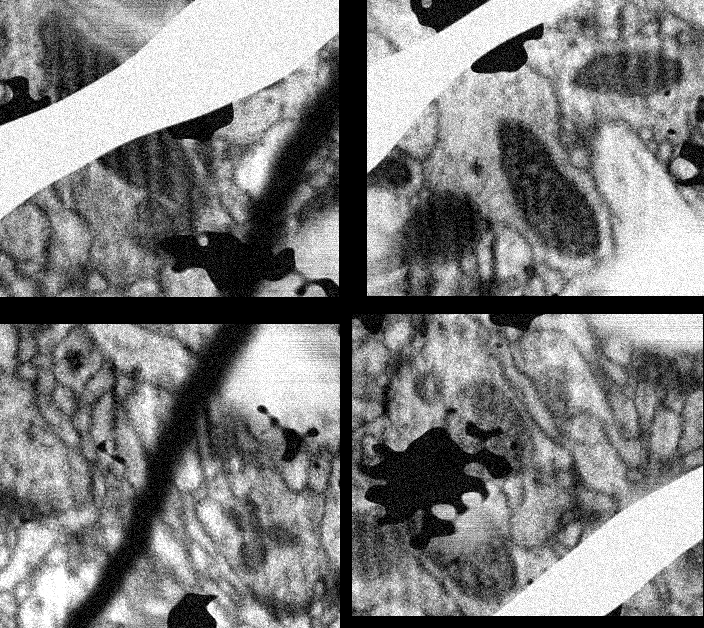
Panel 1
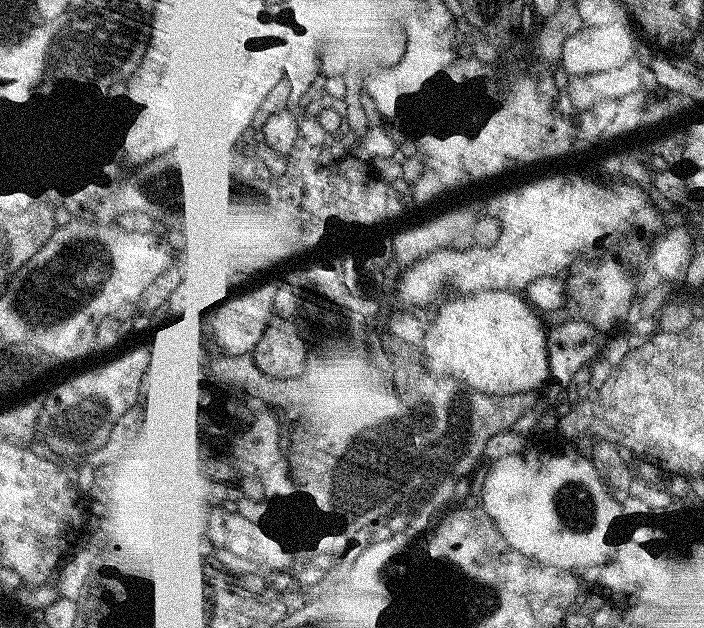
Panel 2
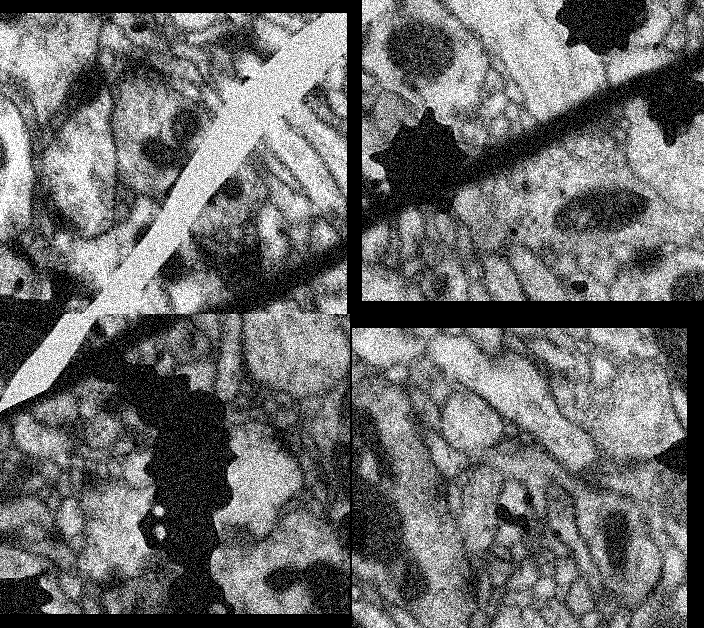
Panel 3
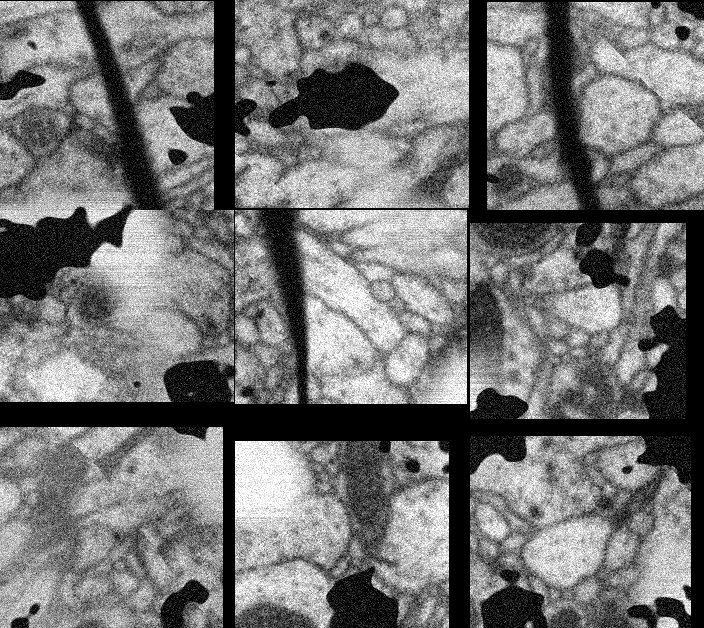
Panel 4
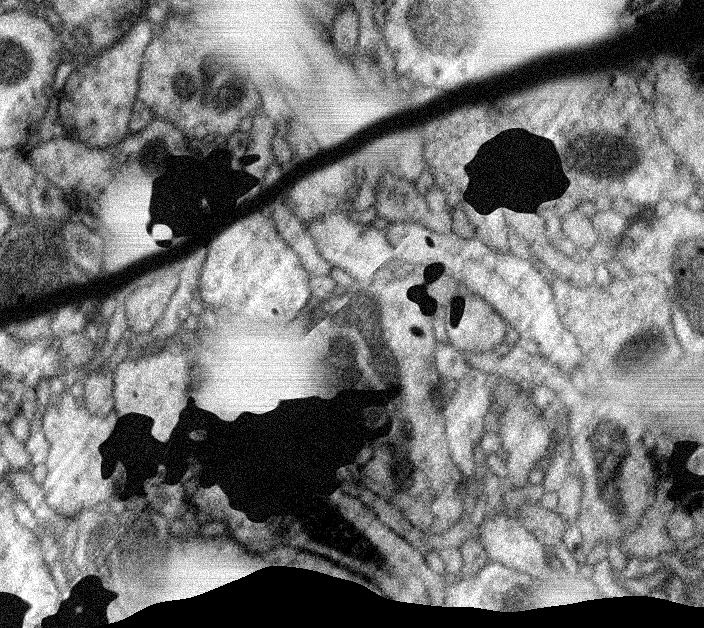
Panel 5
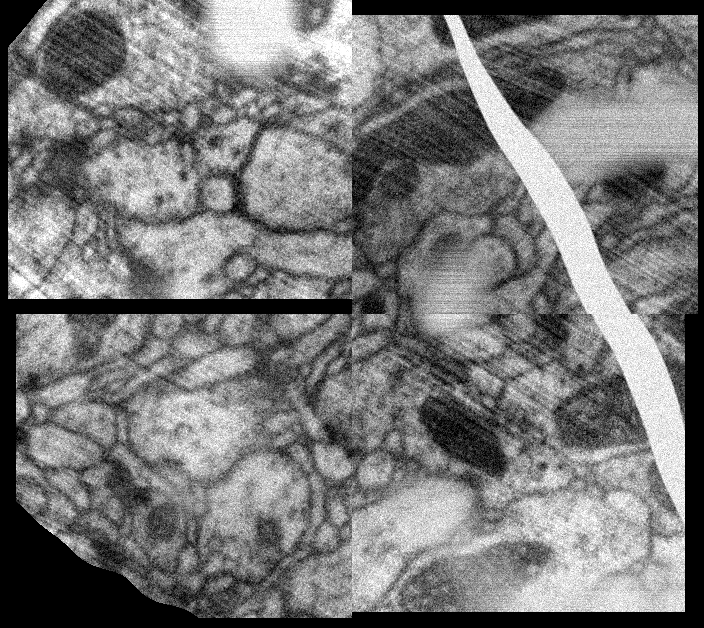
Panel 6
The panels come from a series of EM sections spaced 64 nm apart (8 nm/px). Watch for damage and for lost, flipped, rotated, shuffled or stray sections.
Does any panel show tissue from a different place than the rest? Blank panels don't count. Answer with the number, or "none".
4

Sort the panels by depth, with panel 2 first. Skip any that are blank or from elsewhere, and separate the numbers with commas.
2, 6, 1, 3, 5

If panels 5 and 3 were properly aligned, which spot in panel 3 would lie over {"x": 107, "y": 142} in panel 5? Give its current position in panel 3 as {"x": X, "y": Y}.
{"x": 95, "y": 230}

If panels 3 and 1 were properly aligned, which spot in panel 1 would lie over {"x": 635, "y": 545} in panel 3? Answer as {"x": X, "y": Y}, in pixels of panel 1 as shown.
{"x": 543, "y": 373}

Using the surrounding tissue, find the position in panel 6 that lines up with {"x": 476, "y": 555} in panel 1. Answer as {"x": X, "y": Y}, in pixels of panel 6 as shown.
{"x": 604, "y": 413}

